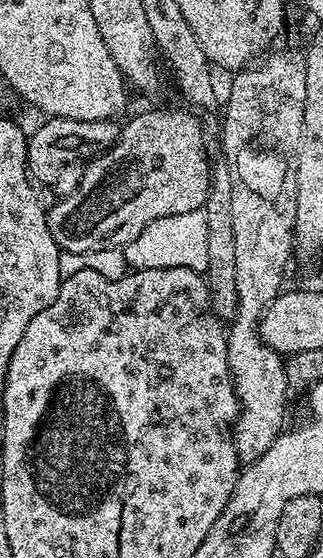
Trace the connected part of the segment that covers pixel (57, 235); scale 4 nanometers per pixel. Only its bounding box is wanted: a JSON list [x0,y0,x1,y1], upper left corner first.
[47,109,211,254]

